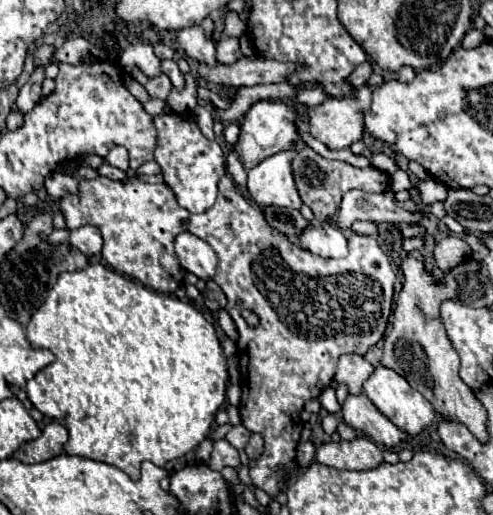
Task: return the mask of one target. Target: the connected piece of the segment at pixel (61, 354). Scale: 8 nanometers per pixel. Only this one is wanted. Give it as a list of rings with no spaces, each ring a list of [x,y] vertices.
[[[89,263],[85,269],[73,271],[73,273],[61,273],[57,283],[49,289],[45,303],[37,309],[37,313],[31,317],[27,325],[27,341],[35,349],[49,349],[55,355],[55,361],[41,369],[25,387],[29,401],[47,417],[63,419],[65,427],[69,431],[69,441],[65,443],[65,451],[69,455],[93,459],[93,461],[103,461],[107,465],[119,467],[125,471],[133,481],[139,479],[139,467],[145,459],[153,461],[157,467],[165,467],[167,461],[173,461],[177,457],[183,457],[187,451],[195,449],[201,441],[211,431],[211,425],[215,421],[215,413],[219,407],[225,403],[225,391],[227,391],[227,381],[229,381],[229,371],[227,371],[227,359],[223,353],[223,347],[217,339],[215,327],[191,305],[183,303],[177,297],[155,293],[141,283],[127,279],[111,269],[107,269],[101,263]]]

